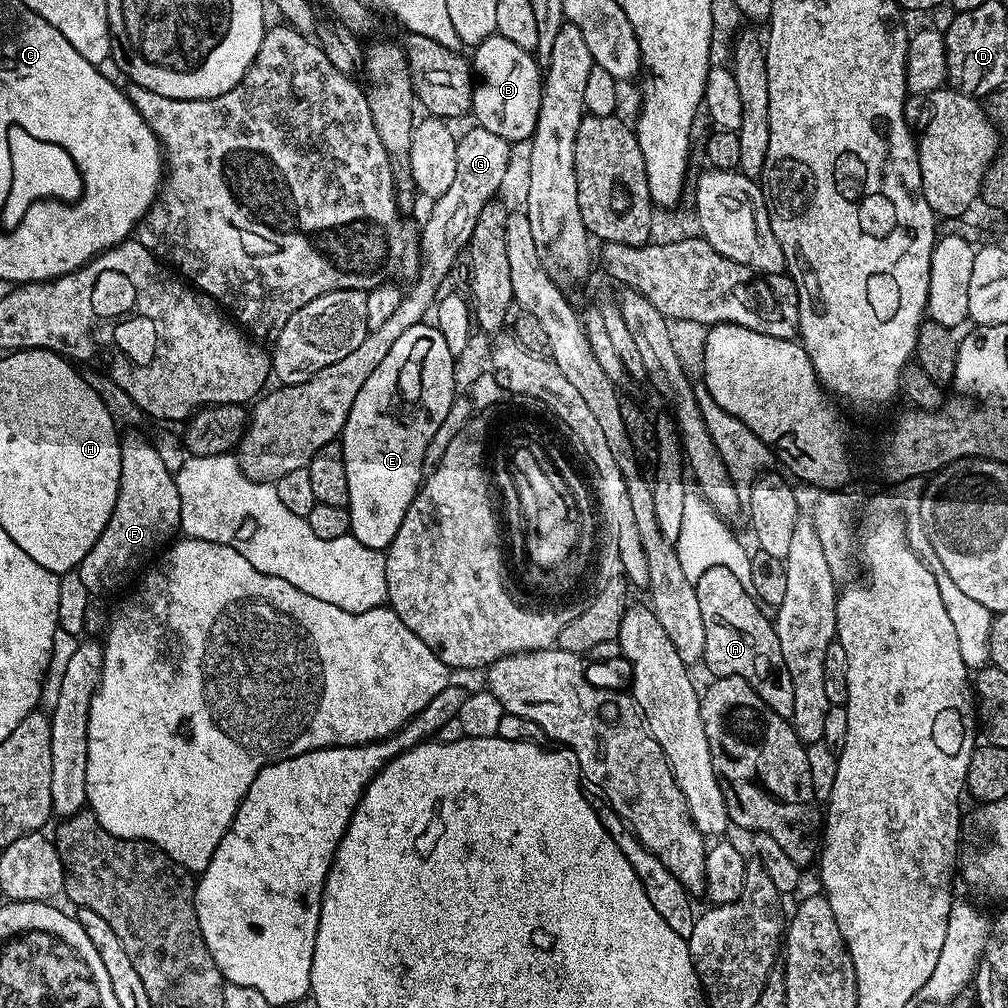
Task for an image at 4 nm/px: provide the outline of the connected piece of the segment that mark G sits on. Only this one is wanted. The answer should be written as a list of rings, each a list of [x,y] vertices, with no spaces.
[[[472,126],[465,136],[461,135],[457,139],[456,157],[458,162],[454,169],[454,182],[446,189],[446,194],[431,201],[432,209],[429,210],[428,217],[424,220],[424,229],[420,232],[420,256],[424,259],[424,265],[420,268],[420,277],[413,282],[409,292],[405,291],[401,295],[398,310],[394,310],[394,314],[390,314],[390,318],[386,318],[386,322],[382,322],[382,326],[371,329],[368,337],[362,342],[362,346],[358,346],[358,350],[354,350],[354,354],[346,354],[346,358],[334,362],[334,366],[326,366],[322,370],[318,370],[318,374],[314,374],[306,382],[276,386],[273,392],[265,391],[251,405],[248,429],[244,431],[244,437],[241,438],[234,452],[246,478],[275,482],[278,478],[282,478],[282,474],[290,474],[290,470],[307,468],[310,458],[314,458],[314,454],[318,450],[322,450],[322,446],[326,446],[326,442],[337,439],[343,433],[344,423],[350,414],[350,406],[354,406],[354,398],[358,398],[358,390],[362,390],[366,378],[370,378],[370,374],[374,374],[374,370],[380,365],[382,358],[386,358],[386,354],[390,354],[390,346],[394,346],[394,342],[398,338],[402,338],[402,334],[406,334],[406,330],[410,330],[410,326],[421,323],[427,317],[424,316],[427,312],[429,315],[433,311],[438,293],[441,291],[440,283],[444,284],[449,279],[449,272],[454,265],[454,260],[460,251],[467,249],[471,242],[479,211],[484,205],[493,201],[497,195],[513,149],[513,145],[506,138],[498,138],[498,134],[490,134],[490,130],[479,126]]]

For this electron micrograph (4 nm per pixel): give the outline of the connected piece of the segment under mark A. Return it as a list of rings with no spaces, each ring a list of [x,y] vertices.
[[[724,565],[712,566],[695,585],[698,606],[702,610],[702,626],[706,626],[703,667],[708,667],[716,678],[741,676],[774,714],[791,718],[794,686],[784,665],[782,646],[778,646],[775,623],[763,616],[756,597],[748,594],[737,575]]]

